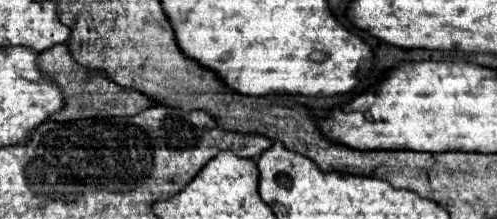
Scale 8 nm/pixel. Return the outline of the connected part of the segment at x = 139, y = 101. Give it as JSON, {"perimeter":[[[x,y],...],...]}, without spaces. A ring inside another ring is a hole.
{"perimeter":[[[55,45],[43,53],[39,53],[39,67],[53,77],[59,87],[65,93],[65,107],[51,115],[51,121],[73,121],[73,119],[83,119],[83,117],[105,117],[105,115],[135,115],[151,105],[155,105],[155,101],[147,95],[143,95],[137,89],[125,89],[121,85],[117,85],[115,81],[111,81],[103,71],[95,71],[95,69],[87,69],[83,65],[79,65],[69,47],[63,45]]]}

